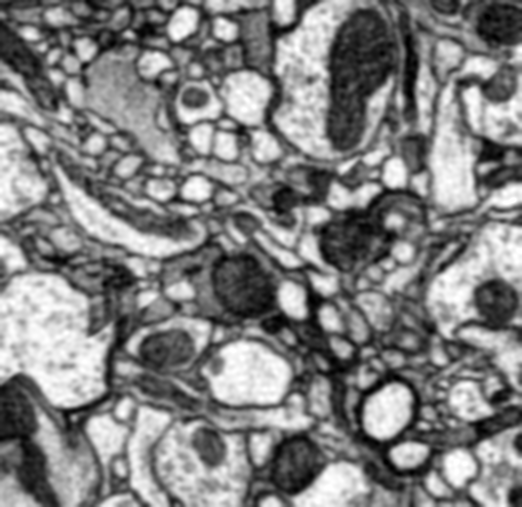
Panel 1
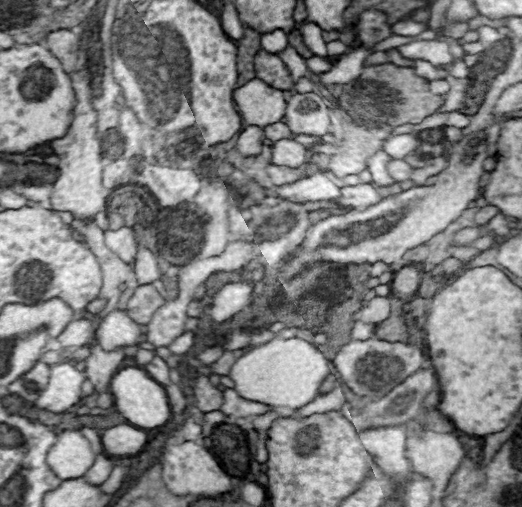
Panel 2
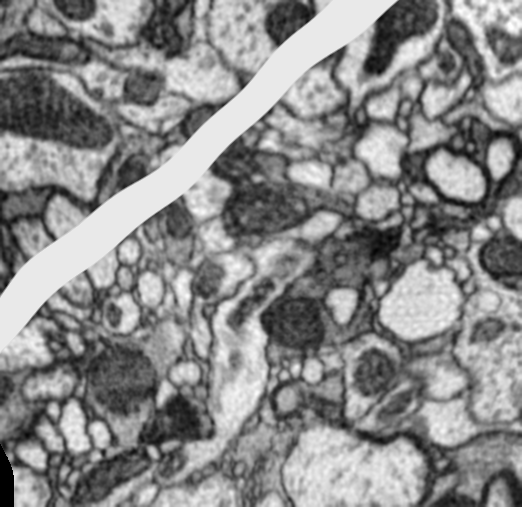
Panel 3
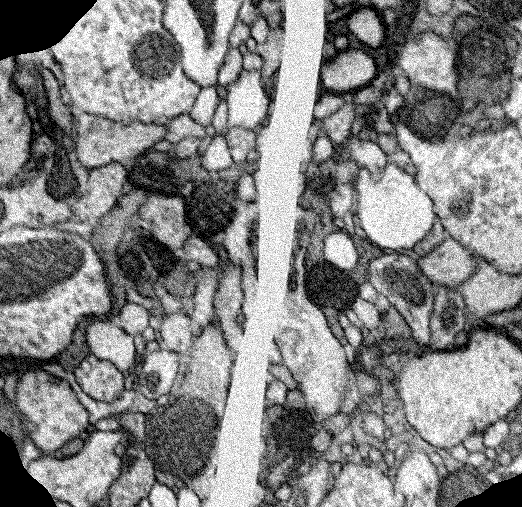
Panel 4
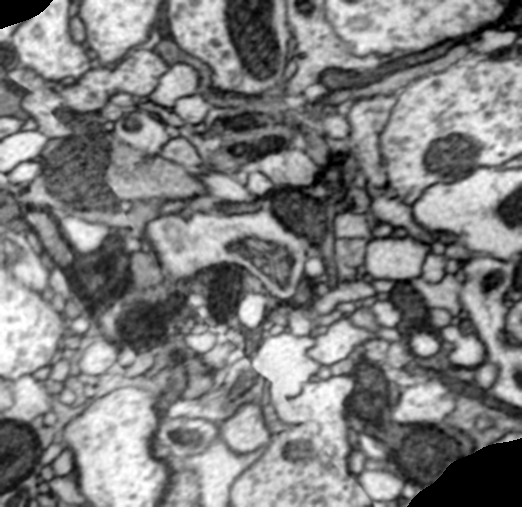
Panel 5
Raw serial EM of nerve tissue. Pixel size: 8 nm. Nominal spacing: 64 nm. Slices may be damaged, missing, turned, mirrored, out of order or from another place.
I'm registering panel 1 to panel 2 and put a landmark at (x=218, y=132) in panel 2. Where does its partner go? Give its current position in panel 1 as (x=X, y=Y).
(x=299, y=131)

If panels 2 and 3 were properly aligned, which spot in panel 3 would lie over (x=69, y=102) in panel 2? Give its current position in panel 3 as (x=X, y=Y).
(x=98, y=38)

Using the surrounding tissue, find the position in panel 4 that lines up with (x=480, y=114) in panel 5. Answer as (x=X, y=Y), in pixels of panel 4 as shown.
(x=105, y=33)

